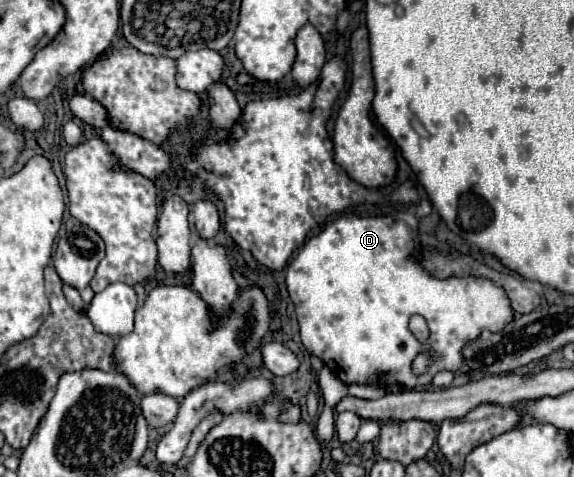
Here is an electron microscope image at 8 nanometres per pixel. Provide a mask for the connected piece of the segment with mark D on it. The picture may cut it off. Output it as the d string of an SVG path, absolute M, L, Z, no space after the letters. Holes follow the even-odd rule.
M423 198L417 206L411 210L394 210L389 214L367 216L345 214L345 216L341 216L341 218L329 222L321 234L309 238L309 240L303 244L303 248L299 250L297 258L291 260L291 264L289 264L289 268L287 268L287 290L289 290L289 296L291 296L291 300L293 300L293 304L295 304L295 310L297 310L297 320L299 320L299 326L301 326L301 342L303 342L305 350L307 350L309 354L317 356L319 360L323 360L323 362L331 368L331 372L333 372L341 382L345 382L345 384L369 384L369 386L381 386L381 388L385 388L385 386L397 382L397 384L401 384L401 386L405 386L405 388L411 388L411 390L425 388L425 386L431 384L431 378L433 378L437 372L441 372L441 370L457 372L457 370L463 366L461 346L465 346L467 342L473 342L473 338L477 338L477 334L479 334L483 328L487 328L487 330L501 330L501 326L505 326L505 324L511 322L513 310L511 310L511 306L509 306L509 300L507 300L505 292L503 292L501 288L497 288L493 282L489 282L489 280L485 280L485 278L473 278L473 276L469 276L469 278L465 278L465 280L461 280L461 278L437 280L437 278L431 278L431 275L428 275L427 272L425 273L421 264L412 257L413 251L415 251L414 248L420 247L418 242L419 218L428 216L432 211L433 207L428 198ZM413 314L421 314L421 316L427 320L427 326L429 326L429 334L431 334L431 336L429 336L429 340L427 340L425 344L421 344L421 342L409 332L409 328L407 328L407 322L409 322L409 318L411 318ZM419 352L433 352L431 366L429 366L427 372L421 374L421 376L413 374L413 370L411 370L411 364L413 364L413 360L415 360L415 356L417 356Z

